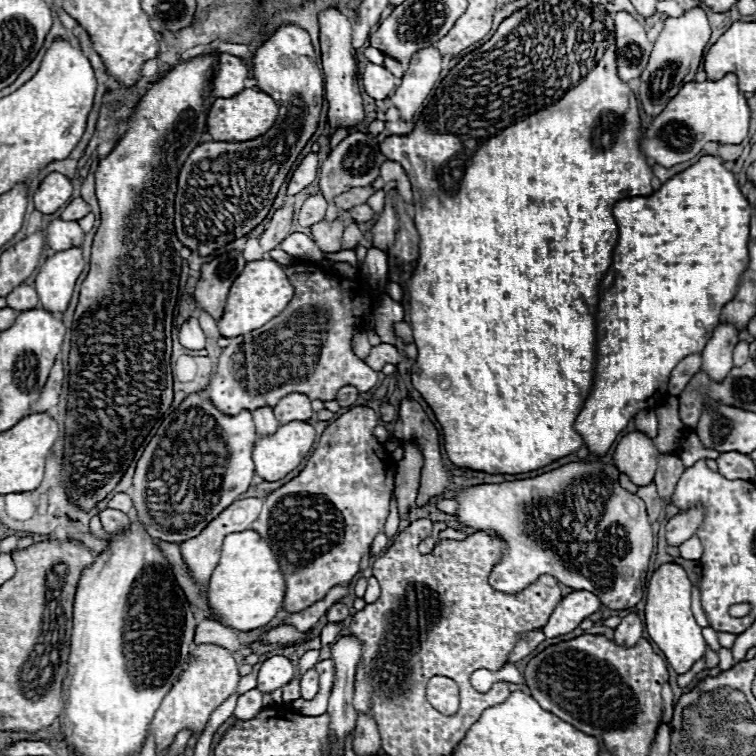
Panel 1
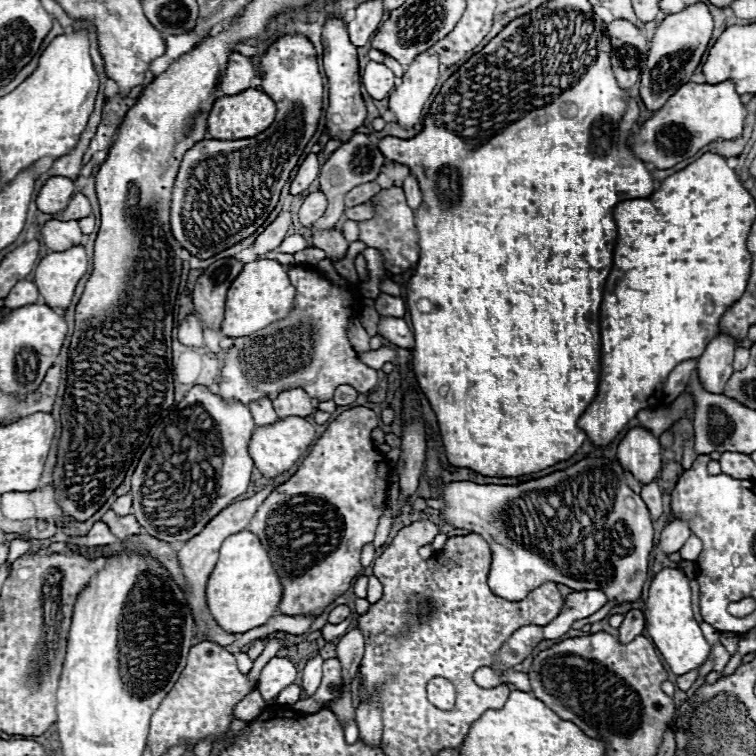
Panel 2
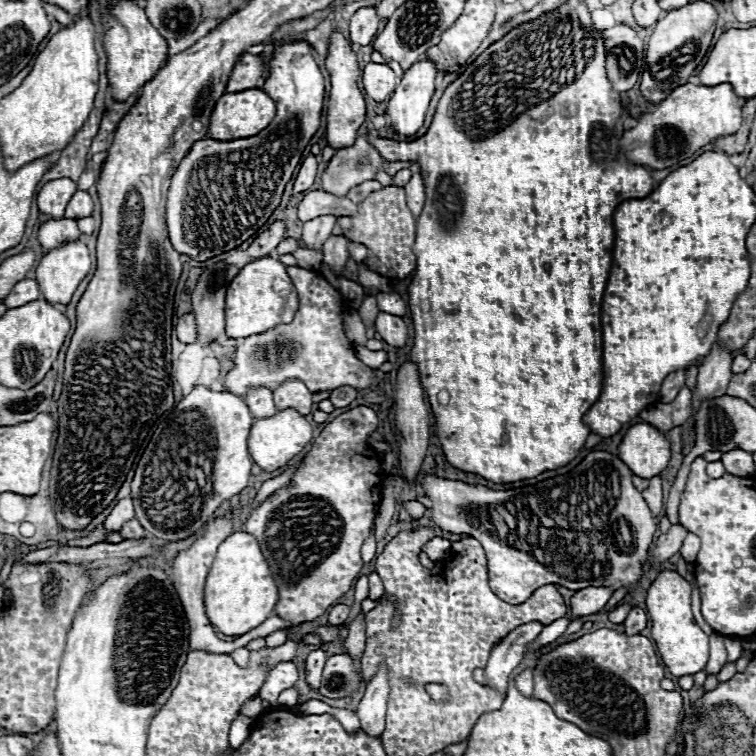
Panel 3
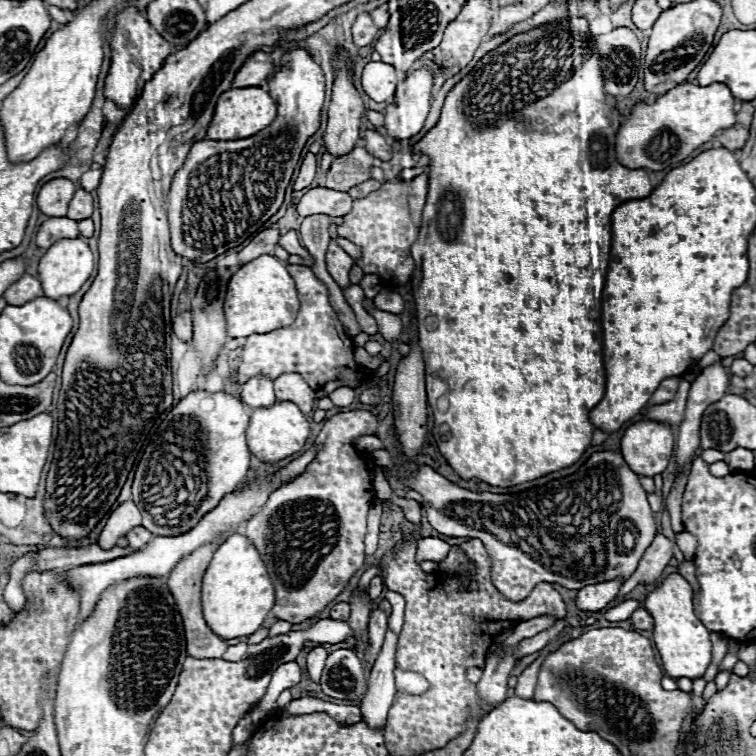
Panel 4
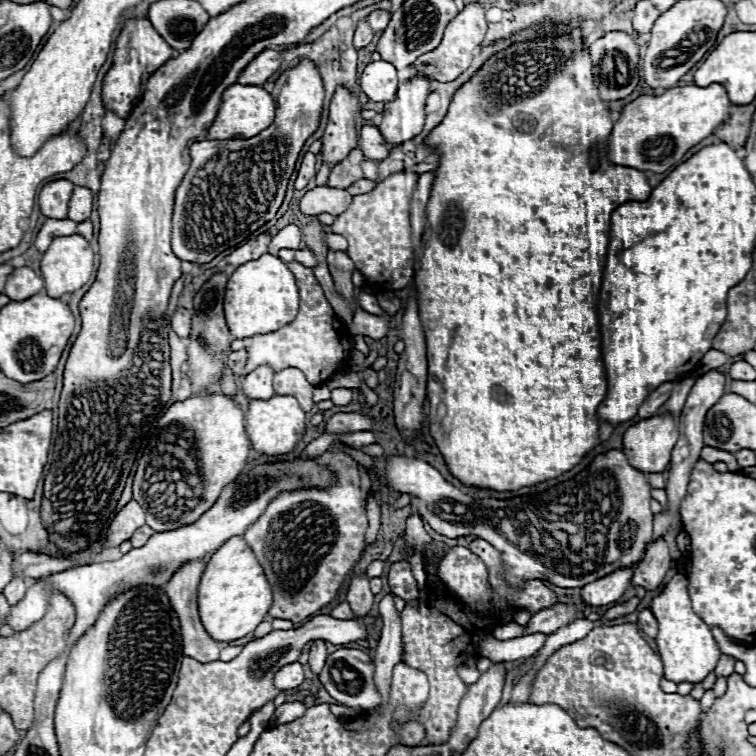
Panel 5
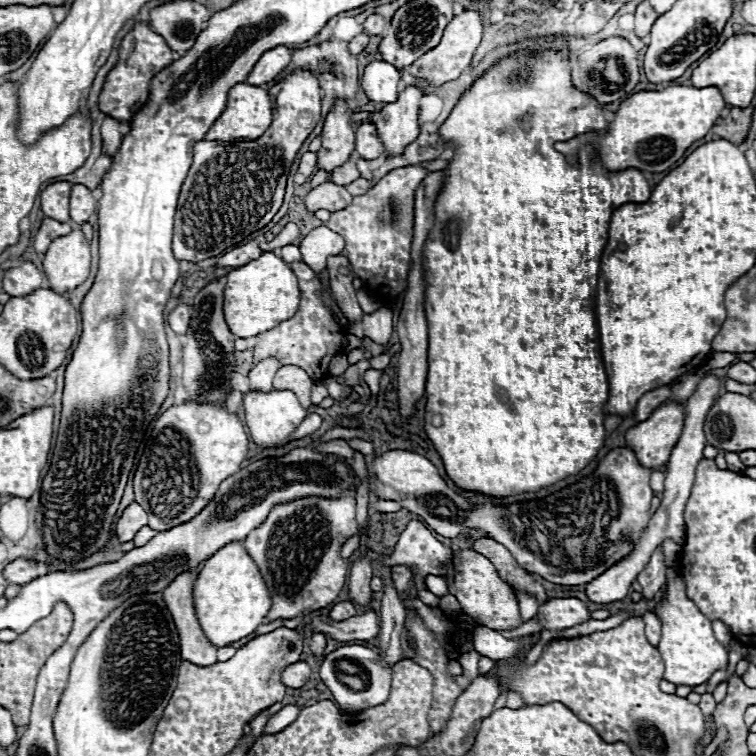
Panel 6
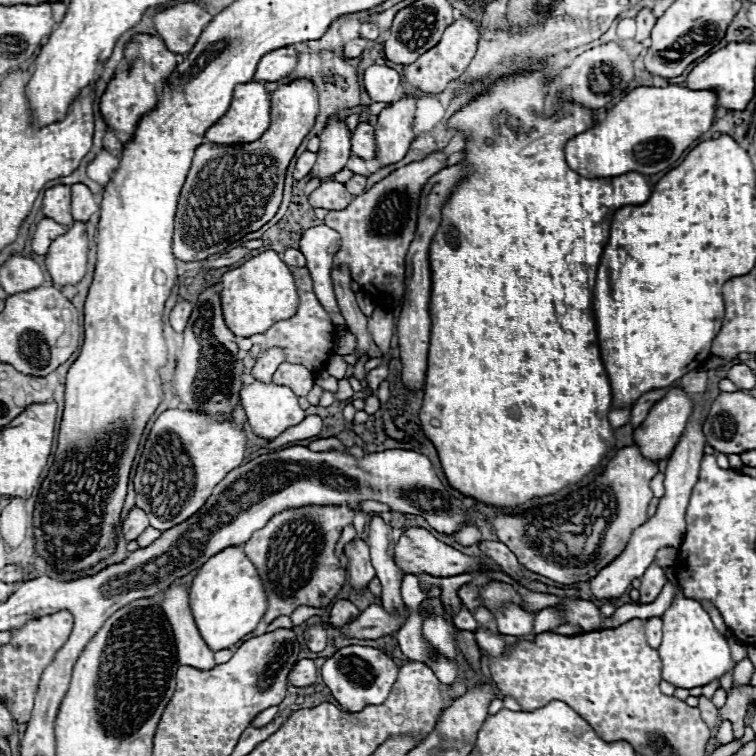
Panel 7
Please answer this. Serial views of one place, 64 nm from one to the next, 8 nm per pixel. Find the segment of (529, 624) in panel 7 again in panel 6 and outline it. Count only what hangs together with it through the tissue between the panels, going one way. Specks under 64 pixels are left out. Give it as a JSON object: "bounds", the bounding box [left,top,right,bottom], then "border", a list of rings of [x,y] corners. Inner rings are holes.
{"bounds":[446,550,524,630],"border":[[[472,550],[456,552],[454,572],[446,574],[446,578],[452,580],[450,590],[458,598],[458,602],[462,604],[464,614],[474,616],[480,624],[494,628],[494,630],[514,630],[524,624],[524,620],[518,612],[518,600],[516,600],[512,588],[498,578],[496,568],[482,554],[472,552]]]}

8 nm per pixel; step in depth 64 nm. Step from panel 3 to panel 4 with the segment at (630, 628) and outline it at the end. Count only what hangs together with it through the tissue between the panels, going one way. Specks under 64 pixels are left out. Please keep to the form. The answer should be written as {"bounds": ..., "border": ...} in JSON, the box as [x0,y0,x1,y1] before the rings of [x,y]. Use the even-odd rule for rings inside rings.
{"bounds":[632,608,654,630],"border":[[[638,608],[634,614],[632,614],[632,624],[636,630],[652,630],[654,628],[654,620],[650,616],[648,610],[644,608]]]}

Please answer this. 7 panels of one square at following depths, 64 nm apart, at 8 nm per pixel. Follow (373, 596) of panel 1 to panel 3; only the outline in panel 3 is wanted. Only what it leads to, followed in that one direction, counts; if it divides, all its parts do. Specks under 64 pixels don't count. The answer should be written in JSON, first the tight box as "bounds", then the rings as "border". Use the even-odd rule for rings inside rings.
{"bounds":[370,572,384,600],"border":[[[372,572],[370,574],[370,598],[372,600],[378,600],[378,598],[382,598],[382,594],[384,594],[382,580],[380,580],[380,576],[376,572]]]}

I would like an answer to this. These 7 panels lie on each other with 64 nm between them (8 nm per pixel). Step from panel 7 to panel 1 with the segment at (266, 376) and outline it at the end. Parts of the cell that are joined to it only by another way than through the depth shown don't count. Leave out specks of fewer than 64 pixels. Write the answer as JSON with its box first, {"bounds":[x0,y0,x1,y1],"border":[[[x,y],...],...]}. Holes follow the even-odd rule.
{"bounds":[252,406,280,434],"border":[[[270,406],[254,408],[254,410],[252,410],[252,416],[254,416],[254,424],[256,424],[256,432],[258,432],[258,434],[270,434],[270,432],[276,432],[276,428],[280,426],[278,420],[274,418]]]}

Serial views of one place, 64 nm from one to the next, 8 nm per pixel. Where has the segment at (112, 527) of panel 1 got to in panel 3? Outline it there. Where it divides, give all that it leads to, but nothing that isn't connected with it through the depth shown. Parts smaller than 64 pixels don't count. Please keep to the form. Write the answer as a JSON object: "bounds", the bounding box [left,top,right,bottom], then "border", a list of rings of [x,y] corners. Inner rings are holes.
{"bounds":[120,520,150,540],"border":[[[130,520],[130,522],[120,530],[120,534],[122,534],[126,540],[142,540],[142,538],[148,538],[148,536],[150,536],[136,520]]]}

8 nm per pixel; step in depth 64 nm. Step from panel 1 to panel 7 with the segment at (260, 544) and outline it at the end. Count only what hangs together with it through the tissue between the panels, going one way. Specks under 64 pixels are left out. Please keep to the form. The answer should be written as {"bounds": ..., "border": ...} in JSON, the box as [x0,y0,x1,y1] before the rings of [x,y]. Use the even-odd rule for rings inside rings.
{"bounds":[190,546,266,652],"border":[[[242,546],[224,548],[198,570],[190,584],[190,608],[204,642],[214,652],[232,648],[258,626],[266,612],[266,594],[262,590],[260,576],[242,552]]]}

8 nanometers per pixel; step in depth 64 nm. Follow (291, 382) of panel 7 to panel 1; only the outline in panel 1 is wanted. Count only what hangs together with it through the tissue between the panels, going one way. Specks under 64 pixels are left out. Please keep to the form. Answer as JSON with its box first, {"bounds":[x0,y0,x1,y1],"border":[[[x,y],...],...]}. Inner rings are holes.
{"bounds":[274,392,314,424],"border":[[[294,392],[294,394],[280,398],[280,402],[274,406],[274,414],[280,424],[288,424],[292,420],[308,420],[314,414],[314,410],[306,394]]]}

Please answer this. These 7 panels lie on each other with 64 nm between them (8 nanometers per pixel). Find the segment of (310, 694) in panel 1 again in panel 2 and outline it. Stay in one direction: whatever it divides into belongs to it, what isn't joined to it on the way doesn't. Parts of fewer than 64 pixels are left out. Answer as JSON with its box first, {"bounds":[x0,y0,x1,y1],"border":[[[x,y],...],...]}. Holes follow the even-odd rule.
{"bounds":[302,654,324,694],"border":[[[316,654],[314,658],[310,658],[306,662],[306,668],[304,668],[304,674],[302,674],[302,686],[304,686],[306,694],[314,694],[316,688],[320,686],[322,664],[324,664],[324,658],[320,654]]]}

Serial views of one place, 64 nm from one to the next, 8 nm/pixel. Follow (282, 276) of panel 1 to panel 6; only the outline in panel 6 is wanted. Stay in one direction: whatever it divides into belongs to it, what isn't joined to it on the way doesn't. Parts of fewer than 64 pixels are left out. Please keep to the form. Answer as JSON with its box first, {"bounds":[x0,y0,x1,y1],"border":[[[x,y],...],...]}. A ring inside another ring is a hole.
{"bounds":[224,252,300,338],"border":[[[264,252],[260,258],[232,270],[226,276],[224,288],[224,316],[226,324],[238,338],[250,338],[262,334],[282,320],[296,314],[300,302],[300,290],[290,266],[274,252]]]}

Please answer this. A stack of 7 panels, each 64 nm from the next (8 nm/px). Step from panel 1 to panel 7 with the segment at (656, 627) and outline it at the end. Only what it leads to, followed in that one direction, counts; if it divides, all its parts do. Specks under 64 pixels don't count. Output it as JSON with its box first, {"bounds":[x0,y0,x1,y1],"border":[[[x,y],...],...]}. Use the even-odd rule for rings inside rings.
{"bounds":[658,596,736,688],"border":[[[676,596],[672,606],[664,612],[664,638],[658,648],[662,658],[662,678],[676,688],[696,688],[720,680],[736,662],[732,660],[728,640],[714,628],[710,616],[698,600]]]}

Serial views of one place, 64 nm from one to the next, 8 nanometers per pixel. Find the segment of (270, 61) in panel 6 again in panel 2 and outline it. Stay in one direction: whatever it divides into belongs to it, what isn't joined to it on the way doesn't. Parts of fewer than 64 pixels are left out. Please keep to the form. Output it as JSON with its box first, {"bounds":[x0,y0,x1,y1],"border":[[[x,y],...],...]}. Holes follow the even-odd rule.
{"bounds":[220,52,258,96],"border":[[[234,52],[228,60],[226,74],[220,80],[220,92],[224,96],[232,96],[242,90],[248,90],[252,78],[256,78],[256,76],[258,76],[258,70],[256,70],[252,58]]]}

